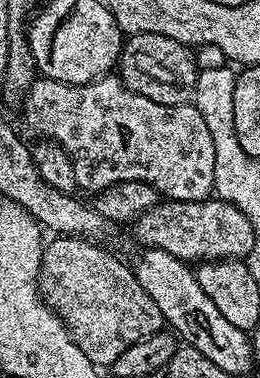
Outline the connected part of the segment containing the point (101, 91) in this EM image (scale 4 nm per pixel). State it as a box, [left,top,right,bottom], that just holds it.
[23,74,214,200]

